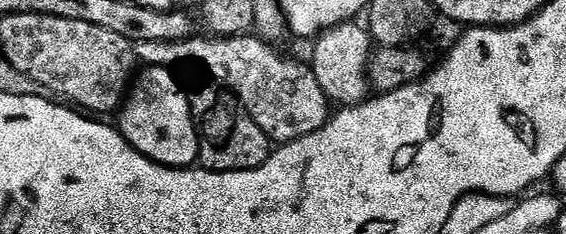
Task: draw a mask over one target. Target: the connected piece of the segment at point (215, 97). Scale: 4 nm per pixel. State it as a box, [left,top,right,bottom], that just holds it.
[188,83,271,173]

